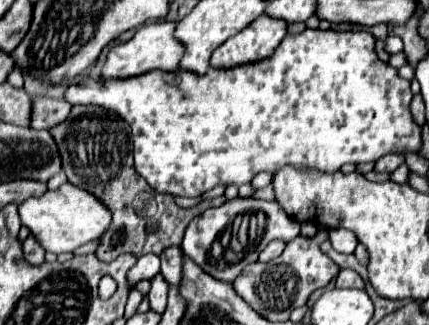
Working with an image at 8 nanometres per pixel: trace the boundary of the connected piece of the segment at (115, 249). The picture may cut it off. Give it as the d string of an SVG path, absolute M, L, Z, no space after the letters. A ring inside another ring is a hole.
M72 107L66 121L50 129L54 137L62 171L68 177L68 183L90 191L100 203L104 203L112 213L112 223L100 237L100 245L96 249L96 257L104 263L114 261L118 255L130 253L134 257L142 257L146 253L160 255L168 247L178 247L184 237L186 225L198 217L202 211L220 207L226 199L206 199L196 207L182 209L176 205L172 195L156 195L146 187L146 181L136 173L132 159L132 135L130 125L114 111L102 107ZM154 193L154 197L150 197ZM158 205L158 207L156 207ZM156 207L156 213L150 213Z

